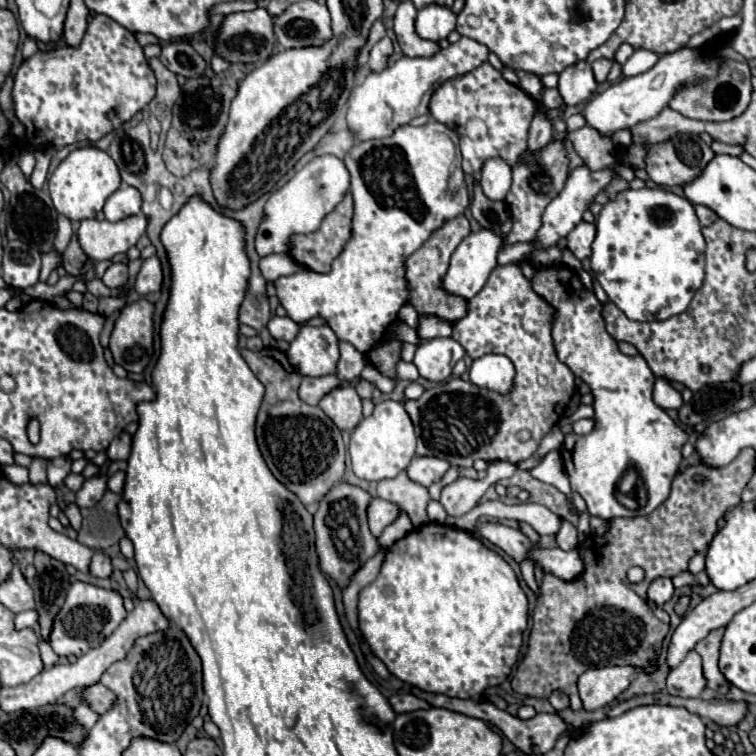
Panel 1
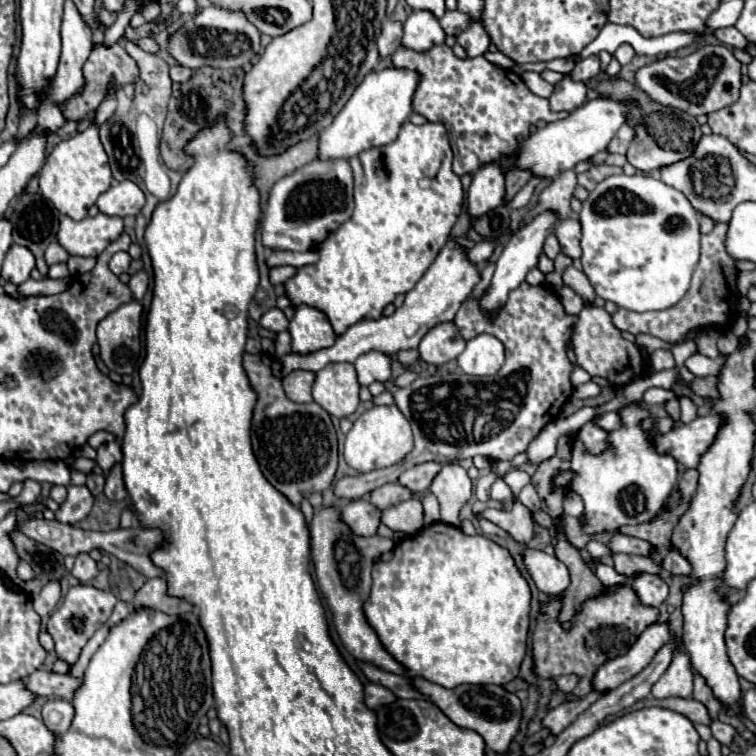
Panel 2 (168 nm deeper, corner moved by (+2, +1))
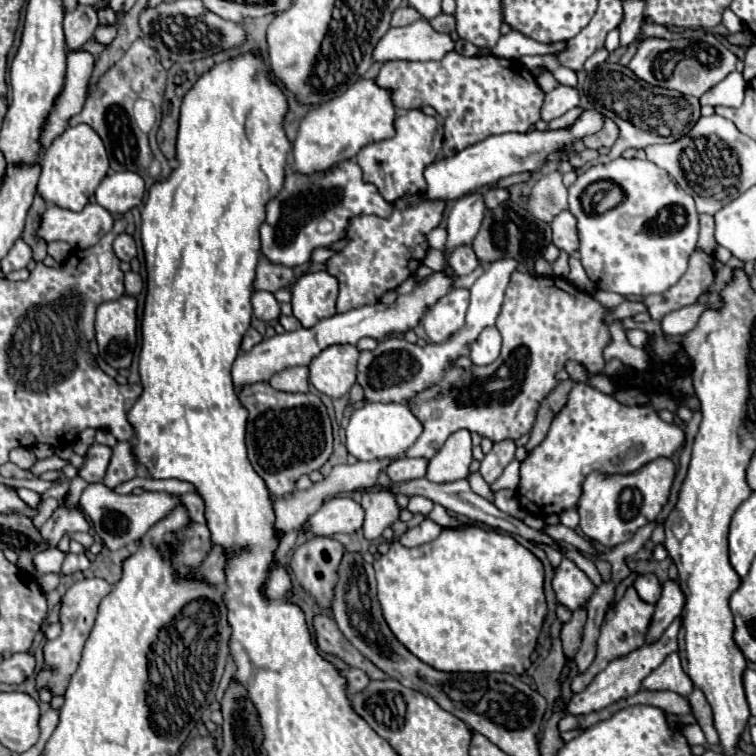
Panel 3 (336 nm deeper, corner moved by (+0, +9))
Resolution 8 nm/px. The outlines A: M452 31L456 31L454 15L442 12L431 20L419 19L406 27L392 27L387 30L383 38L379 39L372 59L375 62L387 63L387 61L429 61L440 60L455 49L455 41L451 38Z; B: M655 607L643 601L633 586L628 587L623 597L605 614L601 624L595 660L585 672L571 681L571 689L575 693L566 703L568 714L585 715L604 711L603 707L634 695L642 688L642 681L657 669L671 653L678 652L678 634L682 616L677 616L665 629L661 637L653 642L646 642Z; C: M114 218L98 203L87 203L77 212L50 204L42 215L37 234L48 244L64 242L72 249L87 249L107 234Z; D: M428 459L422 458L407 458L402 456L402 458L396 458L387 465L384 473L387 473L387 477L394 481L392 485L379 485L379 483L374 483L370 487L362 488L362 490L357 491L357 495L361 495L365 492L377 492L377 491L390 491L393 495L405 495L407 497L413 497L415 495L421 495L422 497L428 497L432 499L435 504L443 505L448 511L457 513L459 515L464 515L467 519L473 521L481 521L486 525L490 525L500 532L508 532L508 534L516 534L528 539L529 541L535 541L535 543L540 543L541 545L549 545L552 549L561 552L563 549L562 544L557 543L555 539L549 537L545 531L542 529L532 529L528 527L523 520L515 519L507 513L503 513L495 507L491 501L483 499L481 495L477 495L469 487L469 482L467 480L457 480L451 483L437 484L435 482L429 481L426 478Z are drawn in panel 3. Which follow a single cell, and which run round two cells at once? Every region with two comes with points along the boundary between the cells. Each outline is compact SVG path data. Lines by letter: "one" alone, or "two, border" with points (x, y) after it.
A: two, border (429, 20), (428, 22), (436, 30), (449, 34)
B: two, border (645, 642), (629, 654), (615, 658), (590, 683), (575, 694)
C: one
D: two, border (425, 478), (409, 478), (394, 482)

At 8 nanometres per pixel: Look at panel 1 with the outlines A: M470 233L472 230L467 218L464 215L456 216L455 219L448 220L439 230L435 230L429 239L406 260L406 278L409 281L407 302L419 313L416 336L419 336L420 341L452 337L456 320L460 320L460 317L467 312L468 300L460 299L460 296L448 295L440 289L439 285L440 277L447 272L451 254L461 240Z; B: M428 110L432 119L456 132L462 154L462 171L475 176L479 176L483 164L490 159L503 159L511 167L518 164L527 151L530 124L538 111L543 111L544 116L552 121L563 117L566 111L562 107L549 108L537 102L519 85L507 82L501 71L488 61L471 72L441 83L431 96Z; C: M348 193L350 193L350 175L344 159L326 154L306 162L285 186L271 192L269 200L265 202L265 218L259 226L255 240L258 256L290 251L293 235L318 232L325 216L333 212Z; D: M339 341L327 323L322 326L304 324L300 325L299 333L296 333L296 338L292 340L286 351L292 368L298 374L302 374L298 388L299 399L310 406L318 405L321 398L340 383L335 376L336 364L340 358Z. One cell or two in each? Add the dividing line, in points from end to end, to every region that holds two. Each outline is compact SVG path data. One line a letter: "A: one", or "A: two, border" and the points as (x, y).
A: two, border (419, 314), (421, 312), (431, 312), (437, 316), (445, 317), (453, 325)
B: one
C: one
D: two, border (334, 374), (318, 376), (302, 376)

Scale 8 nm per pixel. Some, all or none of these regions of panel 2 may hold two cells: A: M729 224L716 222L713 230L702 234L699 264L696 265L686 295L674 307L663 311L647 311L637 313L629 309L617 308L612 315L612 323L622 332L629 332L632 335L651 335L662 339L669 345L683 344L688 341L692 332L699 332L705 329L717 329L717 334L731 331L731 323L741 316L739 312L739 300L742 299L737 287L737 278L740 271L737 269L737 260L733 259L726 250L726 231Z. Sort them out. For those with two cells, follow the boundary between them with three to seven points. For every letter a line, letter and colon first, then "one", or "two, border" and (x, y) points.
A: one

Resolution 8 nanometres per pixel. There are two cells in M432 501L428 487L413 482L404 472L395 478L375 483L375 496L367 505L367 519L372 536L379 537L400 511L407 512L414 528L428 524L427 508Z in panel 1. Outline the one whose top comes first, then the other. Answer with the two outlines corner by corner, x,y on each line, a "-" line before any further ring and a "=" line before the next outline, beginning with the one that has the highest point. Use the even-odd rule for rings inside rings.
405,471
400,472
395,478
375,483
375,496
407,512
414,528
430,522
427,508
432,498
430,498
428,487
413,482
=
373,496
367,505
368,526
372,536
379,537
383,533
383,529
391,524
391,521
395,521
400,511
395,504
387,503
387,500

